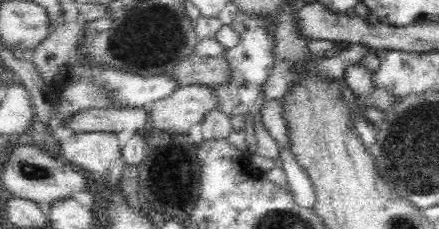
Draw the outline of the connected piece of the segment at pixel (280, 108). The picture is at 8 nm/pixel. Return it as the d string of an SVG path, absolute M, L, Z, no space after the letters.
M286 96L269 100L263 108L261 122L282 151L291 151L291 126L285 112Z

